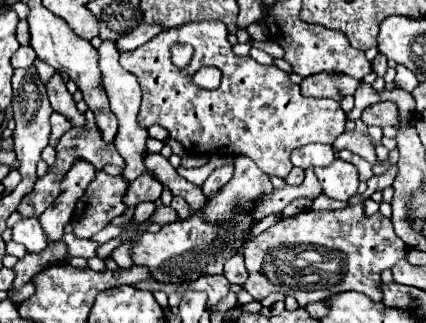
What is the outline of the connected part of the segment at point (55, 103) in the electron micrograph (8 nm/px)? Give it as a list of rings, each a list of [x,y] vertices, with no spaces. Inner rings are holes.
[[[54,72],[54,76],[46,84],[50,104],[56,112],[64,114],[74,126],[84,126],[84,114],[76,110],[76,104],[72,100],[72,94],[66,90],[66,84],[60,76],[60,72]]]

